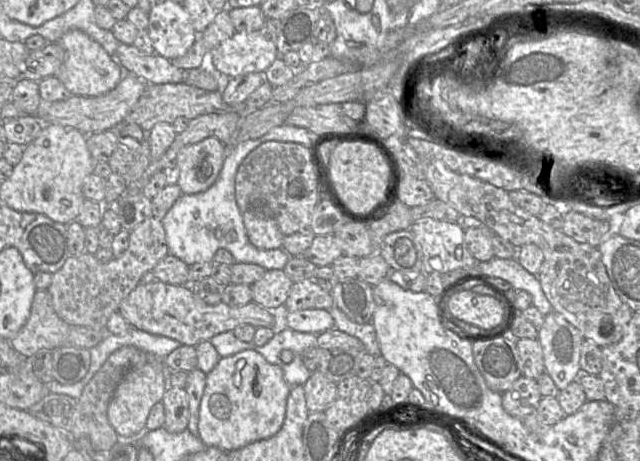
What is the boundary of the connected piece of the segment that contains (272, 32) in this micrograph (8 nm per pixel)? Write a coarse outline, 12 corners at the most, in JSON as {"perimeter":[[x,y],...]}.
{"perimeter":[[279,19],[235,32],[209,51],[229,78],[261,73],[278,57]]}

